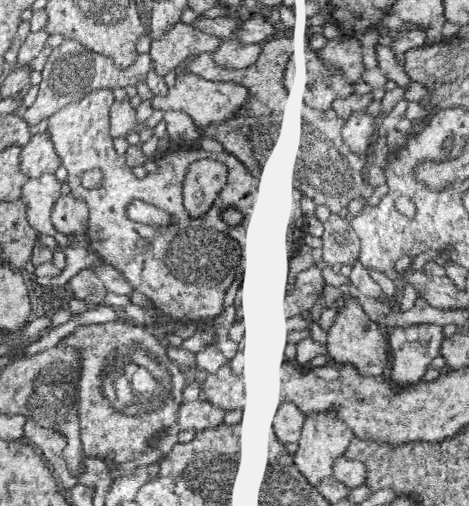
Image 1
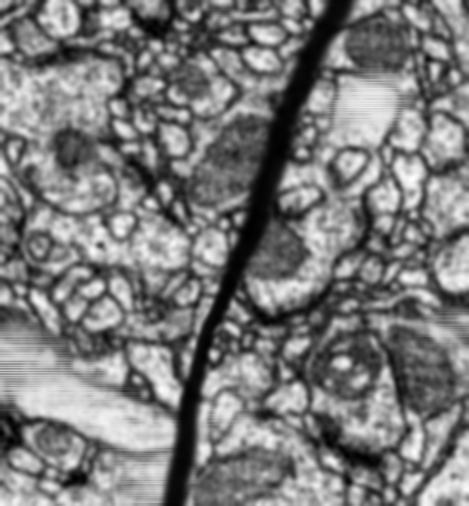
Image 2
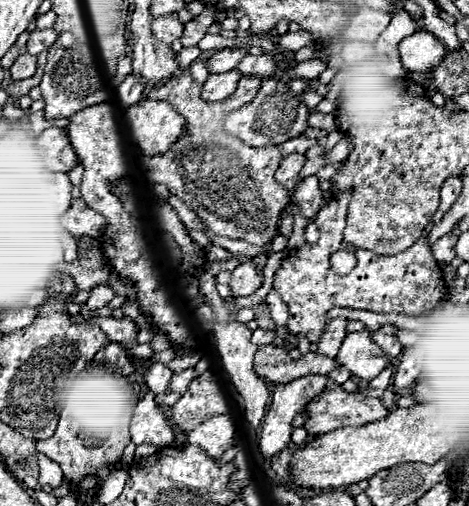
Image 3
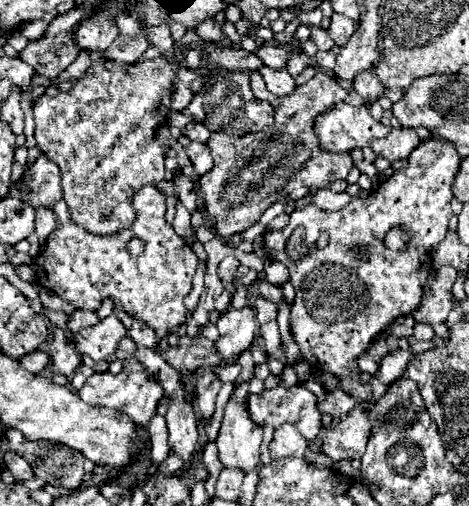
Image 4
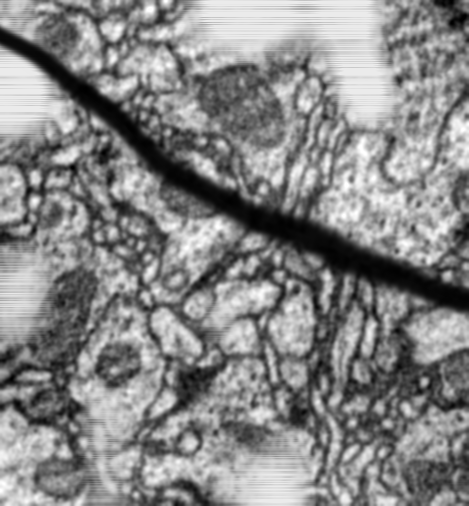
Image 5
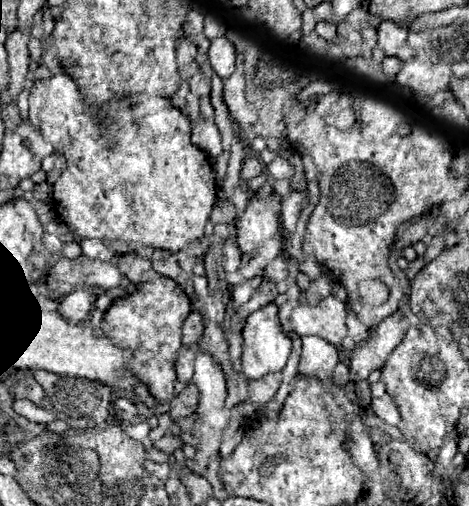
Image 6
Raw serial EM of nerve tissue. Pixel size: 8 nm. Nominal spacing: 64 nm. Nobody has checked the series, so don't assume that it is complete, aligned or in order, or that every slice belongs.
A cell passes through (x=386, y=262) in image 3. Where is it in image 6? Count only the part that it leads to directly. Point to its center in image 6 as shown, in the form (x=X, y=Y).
(x=149, y=188)

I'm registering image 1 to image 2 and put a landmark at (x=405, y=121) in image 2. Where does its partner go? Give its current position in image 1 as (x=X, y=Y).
(x=46, y=145)

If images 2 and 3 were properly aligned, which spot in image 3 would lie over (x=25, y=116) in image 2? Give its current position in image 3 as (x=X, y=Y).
(x=442, y=154)

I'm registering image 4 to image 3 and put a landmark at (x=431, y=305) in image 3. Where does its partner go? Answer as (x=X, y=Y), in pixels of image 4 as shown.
(x=50, y=280)

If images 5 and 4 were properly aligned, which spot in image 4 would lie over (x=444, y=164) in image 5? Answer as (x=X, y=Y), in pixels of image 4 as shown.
(x=60, y=212)

